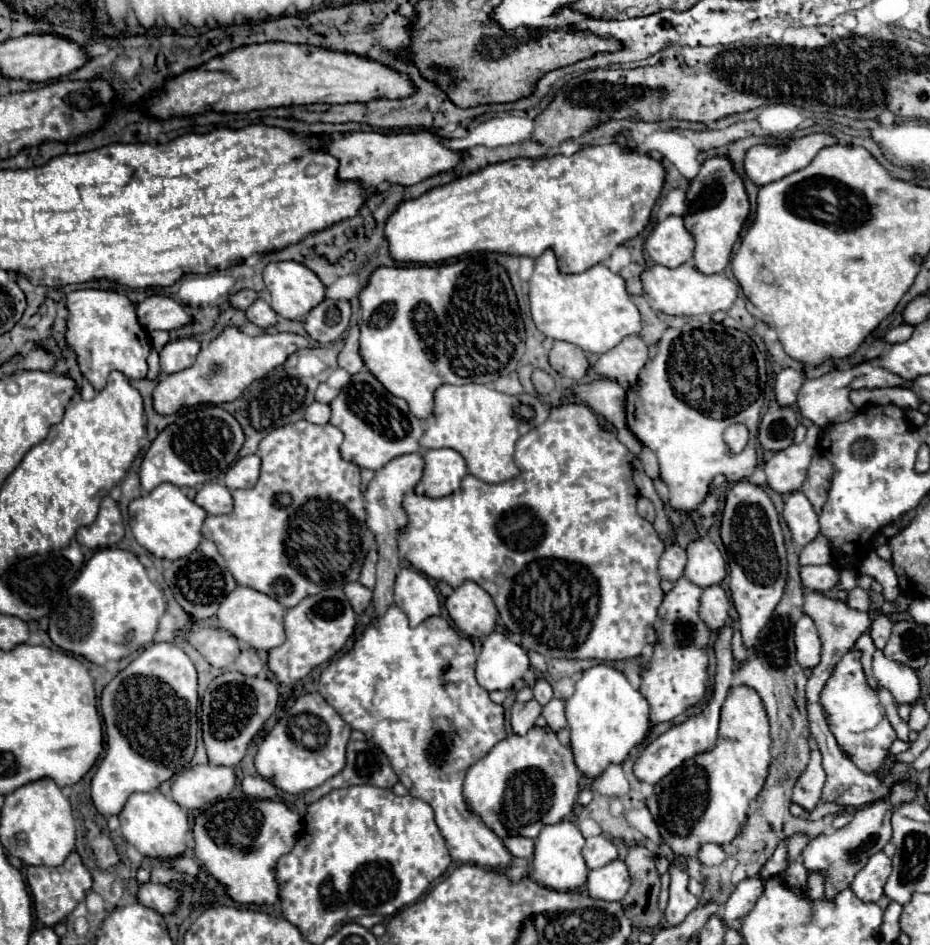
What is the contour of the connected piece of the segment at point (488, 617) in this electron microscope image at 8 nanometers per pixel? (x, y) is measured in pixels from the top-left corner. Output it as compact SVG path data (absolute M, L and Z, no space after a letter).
M463 582L445 600L449 616L469 636L489 634L495 628L497 608L491 596L475 582Z

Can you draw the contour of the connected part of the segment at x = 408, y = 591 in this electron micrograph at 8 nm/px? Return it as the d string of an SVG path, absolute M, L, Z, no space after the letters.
M403 568L397 574L395 604L407 614L411 626L417 626L423 620L437 616L441 612L435 588L415 568Z

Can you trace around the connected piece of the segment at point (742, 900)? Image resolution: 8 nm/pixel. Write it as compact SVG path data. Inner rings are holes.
M751 876L751 878L745 878L743 882L739 882L733 890L733 894L729 896L727 904L725 904L725 916L723 920L727 922L727 926L731 928L741 928L739 926L739 918L745 916L753 904L757 902L757 898L763 894L763 888L765 888L765 882L767 878L763 876Z

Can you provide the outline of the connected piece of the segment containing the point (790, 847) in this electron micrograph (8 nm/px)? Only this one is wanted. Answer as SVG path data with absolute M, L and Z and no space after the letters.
M797 836L797 838L789 840L789 844L787 844L787 862L799 860L799 856L801 856L805 846L807 846L807 838L805 836Z

